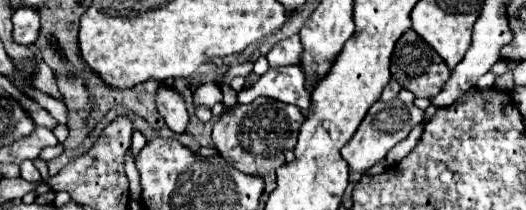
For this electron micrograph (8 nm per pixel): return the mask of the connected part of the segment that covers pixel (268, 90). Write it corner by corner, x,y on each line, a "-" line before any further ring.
289,64
289,66
275,66
269,68
255,86
249,90
239,92
237,104
245,104
255,100
257,96
271,96
275,100
283,100
287,104
295,104
301,110
307,110
311,104
311,94
305,92
303,88
305,74
299,64

